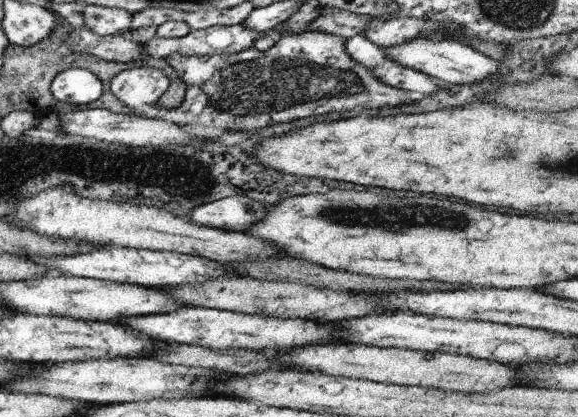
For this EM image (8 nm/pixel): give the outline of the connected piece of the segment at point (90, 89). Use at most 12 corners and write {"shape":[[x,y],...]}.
{"shape":[[85,68],[56,75],[50,89],[57,101],[89,105],[103,93]]}

